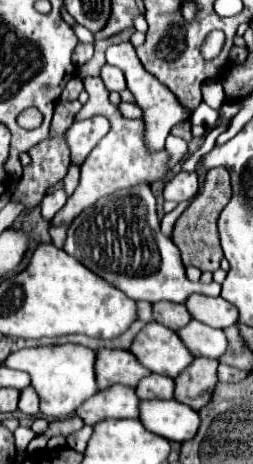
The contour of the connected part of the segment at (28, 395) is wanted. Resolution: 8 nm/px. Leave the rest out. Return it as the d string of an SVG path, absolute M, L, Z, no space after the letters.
M28 386L28 388L22 390L18 410L24 412L24 414L30 414L30 416L38 416L40 414L40 400L38 400L38 394L34 392L32 386Z

